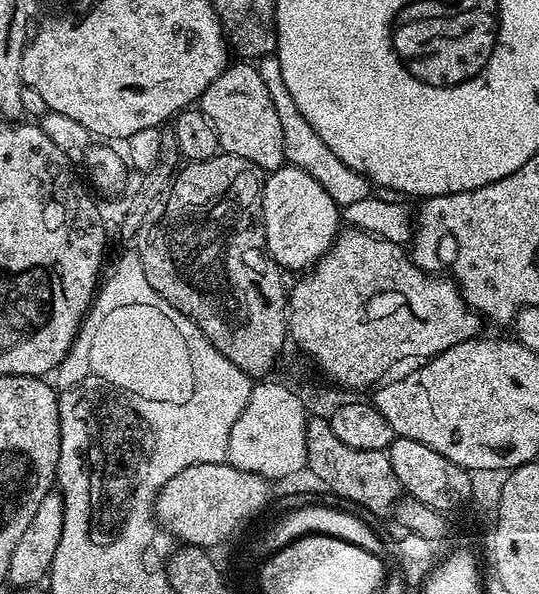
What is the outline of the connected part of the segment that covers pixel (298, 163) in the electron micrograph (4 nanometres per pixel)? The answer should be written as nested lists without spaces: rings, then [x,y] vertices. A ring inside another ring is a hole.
[[[265,56],[257,62],[256,68],[260,79],[264,79],[264,87],[268,87],[268,95],[272,95],[272,103],[276,103],[276,115],[280,115],[280,131],[284,131],[284,155],[286,161],[295,165],[300,171],[306,171],[324,187],[336,204],[345,207],[357,203],[360,199],[371,196],[372,185],[364,175],[352,171],[346,163],[336,159],[336,155],[324,144],[324,139],[312,131],[312,123],[300,115],[300,107],[288,95],[288,87],[284,87],[284,75],[280,75],[280,63],[277,56]]]

